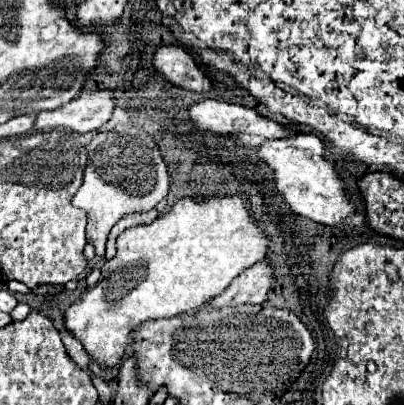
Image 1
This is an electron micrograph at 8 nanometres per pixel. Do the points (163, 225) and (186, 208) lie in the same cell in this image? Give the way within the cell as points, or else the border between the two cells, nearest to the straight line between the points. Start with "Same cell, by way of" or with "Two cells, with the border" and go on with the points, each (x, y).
Same cell, by way of (176, 219)

